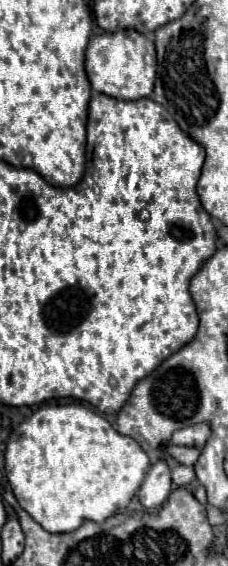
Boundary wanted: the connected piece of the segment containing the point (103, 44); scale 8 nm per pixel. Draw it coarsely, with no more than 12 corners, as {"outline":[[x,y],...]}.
{"outline":[[135,30],[93,36],[85,70],[95,92],[153,92],[155,46]]}

